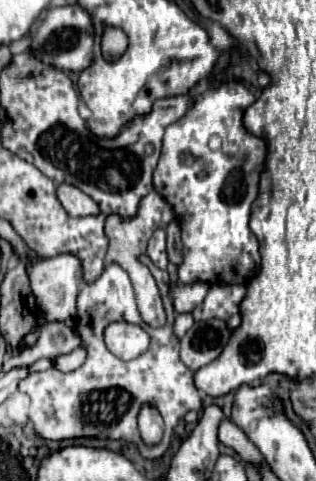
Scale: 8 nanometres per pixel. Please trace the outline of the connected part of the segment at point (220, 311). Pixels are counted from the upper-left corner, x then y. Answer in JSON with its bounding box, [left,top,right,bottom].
[194,286,246,320]

